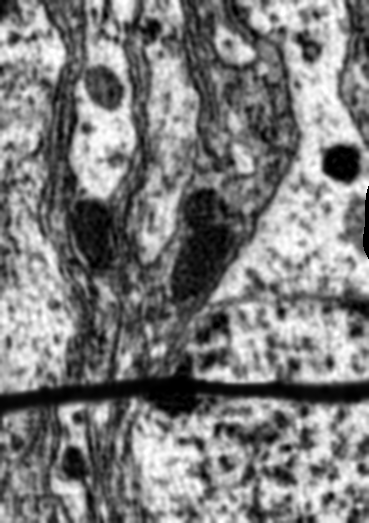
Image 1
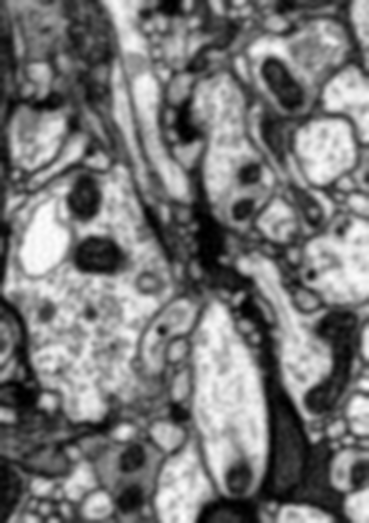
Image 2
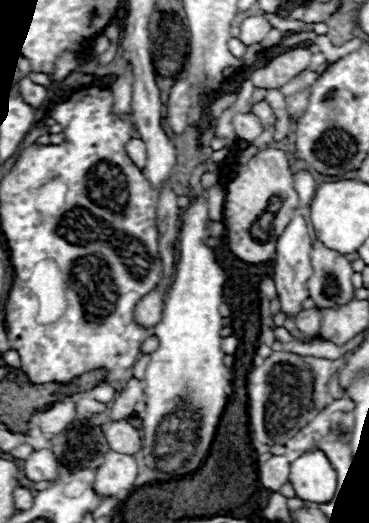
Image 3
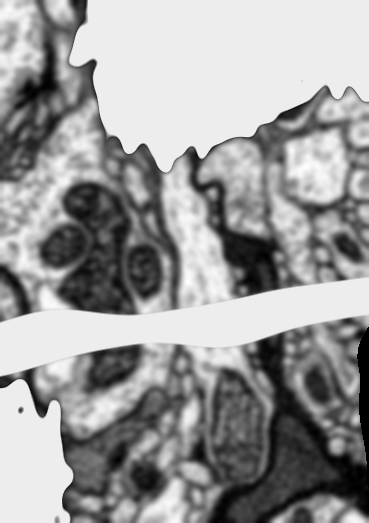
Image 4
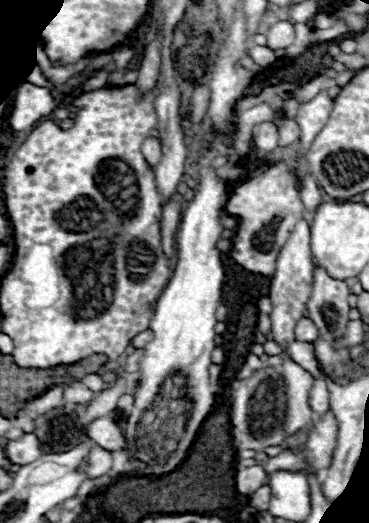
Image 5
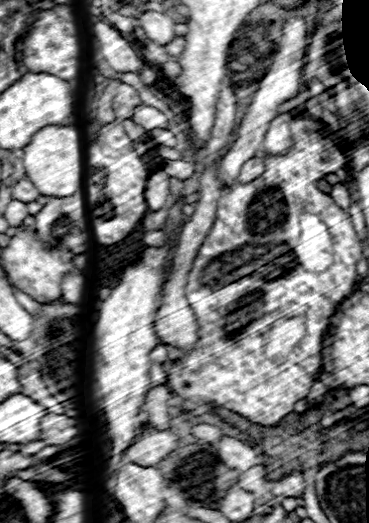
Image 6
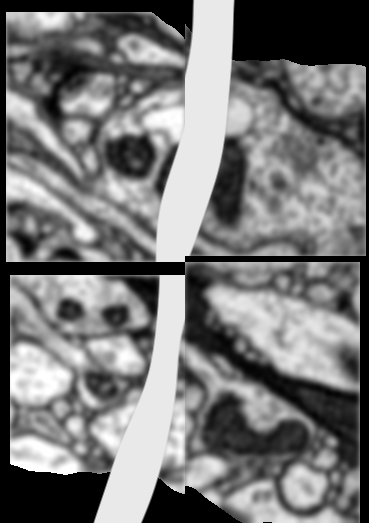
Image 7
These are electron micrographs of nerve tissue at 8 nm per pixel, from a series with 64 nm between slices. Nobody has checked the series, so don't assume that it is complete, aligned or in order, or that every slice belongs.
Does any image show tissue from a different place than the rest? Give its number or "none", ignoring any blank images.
1

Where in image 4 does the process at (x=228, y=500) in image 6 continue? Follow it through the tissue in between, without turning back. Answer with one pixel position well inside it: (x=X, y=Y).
(x=126, y=512)

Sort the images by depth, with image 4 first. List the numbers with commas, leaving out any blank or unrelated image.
4, 5, 3, 6, 7, 2

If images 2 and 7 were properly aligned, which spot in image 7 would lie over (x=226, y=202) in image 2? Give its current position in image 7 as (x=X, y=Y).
(x=111, y=295)

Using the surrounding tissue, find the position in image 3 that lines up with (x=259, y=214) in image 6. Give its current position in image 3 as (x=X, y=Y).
(x=114, y=187)

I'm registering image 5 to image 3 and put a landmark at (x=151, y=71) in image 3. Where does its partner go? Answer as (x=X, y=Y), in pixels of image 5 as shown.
(x=173, y=69)

